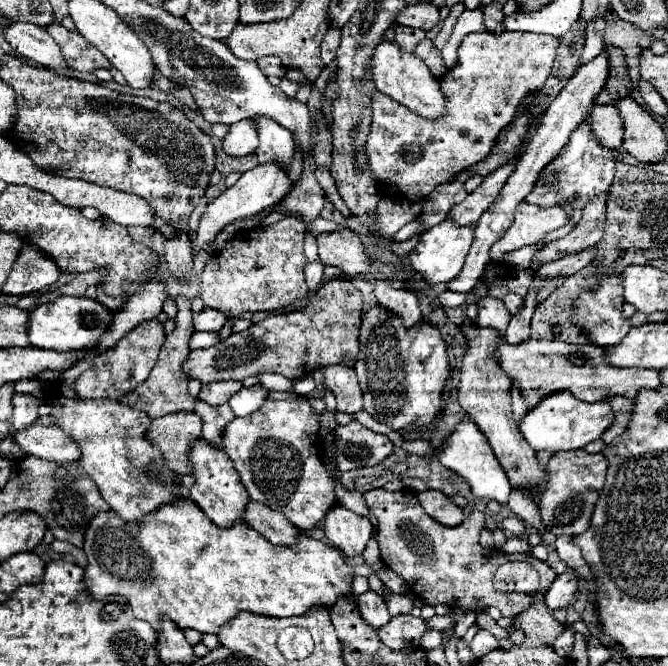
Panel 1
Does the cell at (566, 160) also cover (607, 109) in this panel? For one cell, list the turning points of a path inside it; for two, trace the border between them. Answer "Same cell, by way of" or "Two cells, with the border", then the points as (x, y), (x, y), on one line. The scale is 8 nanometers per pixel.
Two cells, with the border (585, 121), (587, 125), (591, 126), (596, 140), (602, 146), (611, 148), (616, 152)

